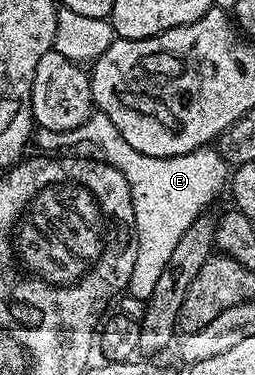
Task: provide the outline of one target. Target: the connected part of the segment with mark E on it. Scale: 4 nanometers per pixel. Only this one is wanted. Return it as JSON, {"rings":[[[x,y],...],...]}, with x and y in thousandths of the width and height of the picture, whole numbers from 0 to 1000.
{"rings":[[[392,301],[353,307],[345,323],[322,339],[306,339],[298,349],[165,349],[145,344],[122,363],[125,389],[165,392],[176,400],[165,405],[176,408],[224,408],[235,405],[224,403],[235,392],[286,392],[298,381],[318,379],[369,381],[396,400],[388,405],[392,421],[459,451],[498,483],[522,528],[522,611],[537,664],[529,717],[514,717],[498,776],[502,784],[522,784],[541,803],[576,800],[592,792],[592,781],[608,781],[608,757],[639,731],[639,717],[655,707],[690,648],[702,645],[702,632],[718,632],[718,621],[733,621],[749,589],[808,571],[816,552],[804,549],[878,499],[886,507],[890,480],[906,467],[902,437],[882,432],[863,400],[839,397],[831,389],[788,392],[773,403],[718,408],[702,419],[576,419],[561,408],[514,397],[514,387],[498,387],[498,376],[482,376],[467,344],[451,344],[451,333],[435,333],[435,312]]]}

